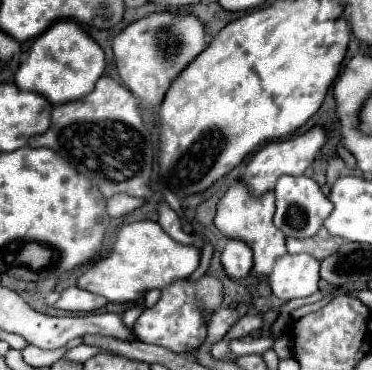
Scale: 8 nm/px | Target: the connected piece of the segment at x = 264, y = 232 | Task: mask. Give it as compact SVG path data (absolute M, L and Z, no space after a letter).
M238 179L226 191L226 195L220 199L218 213L216 213L216 219L214 219L216 227L226 237L236 237L236 239L242 239L250 245L250 249L254 251L254 271L262 277L268 277L276 257L288 253L286 243L284 243L284 233L274 227L272 215L274 215L274 193L266 191L264 195L256 197L248 191L248 187L244 187L244 181Z

